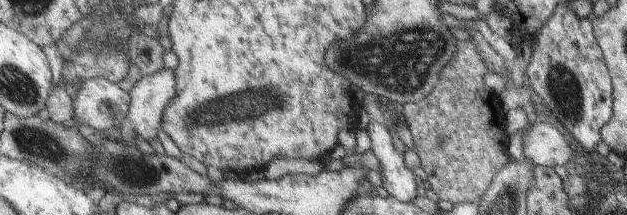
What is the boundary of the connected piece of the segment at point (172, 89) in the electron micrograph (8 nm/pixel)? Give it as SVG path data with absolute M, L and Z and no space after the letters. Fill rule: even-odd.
M164 68L153 75L145 75L132 88L129 113L126 117L118 119L120 135L116 139L122 139L133 143L136 133L149 140L156 140L158 130L162 129L162 122L166 107L177 97L177 72L174 69Z

